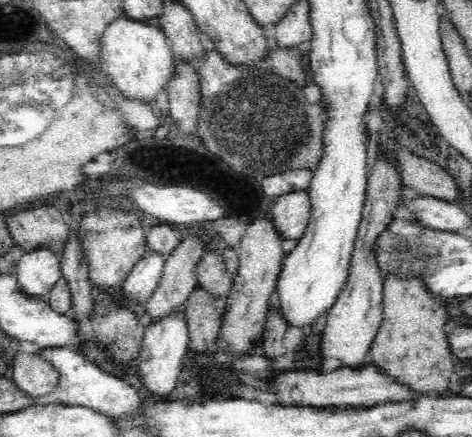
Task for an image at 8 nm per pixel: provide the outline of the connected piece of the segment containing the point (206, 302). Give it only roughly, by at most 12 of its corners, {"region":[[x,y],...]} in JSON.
{"region":[[196,288],[184,303],[189,355],[208,353],[226,297]]}

